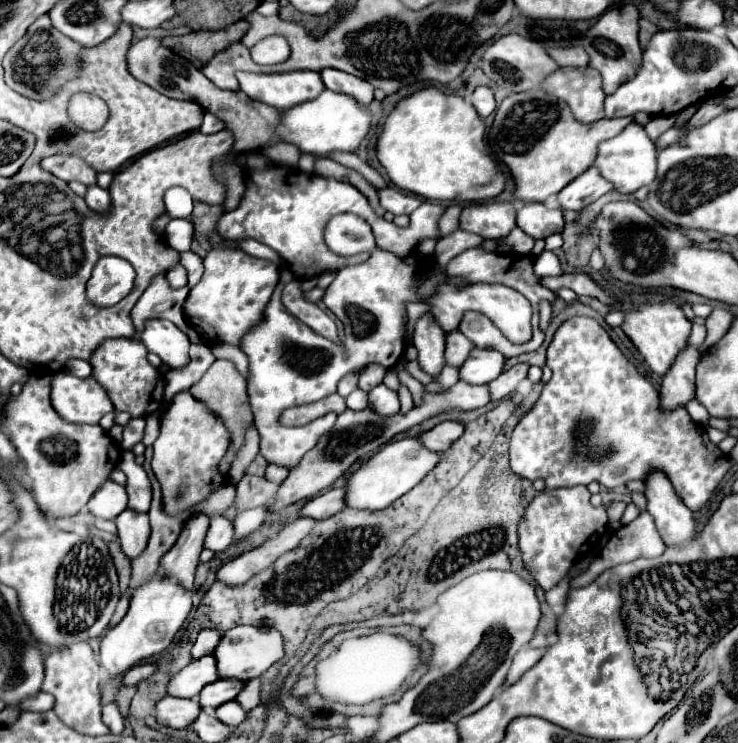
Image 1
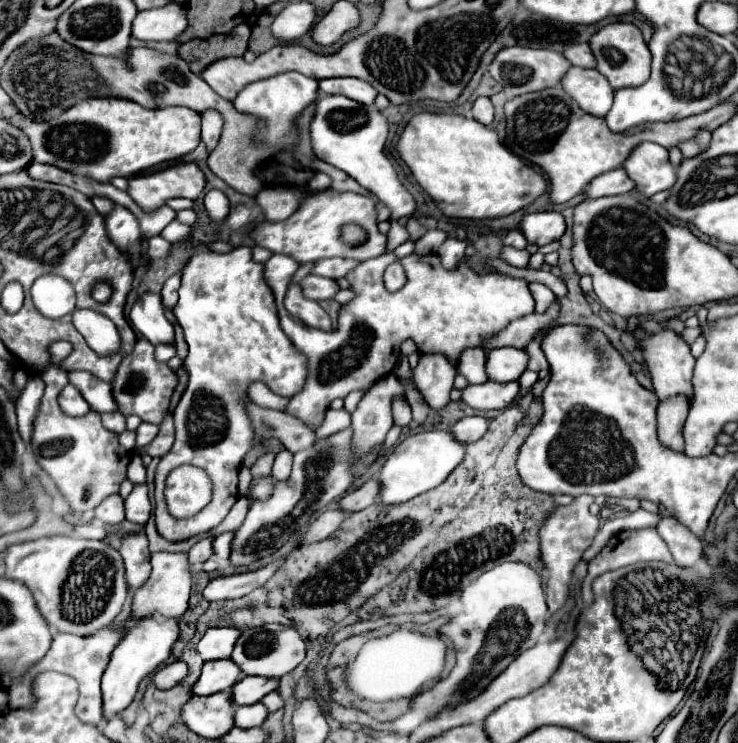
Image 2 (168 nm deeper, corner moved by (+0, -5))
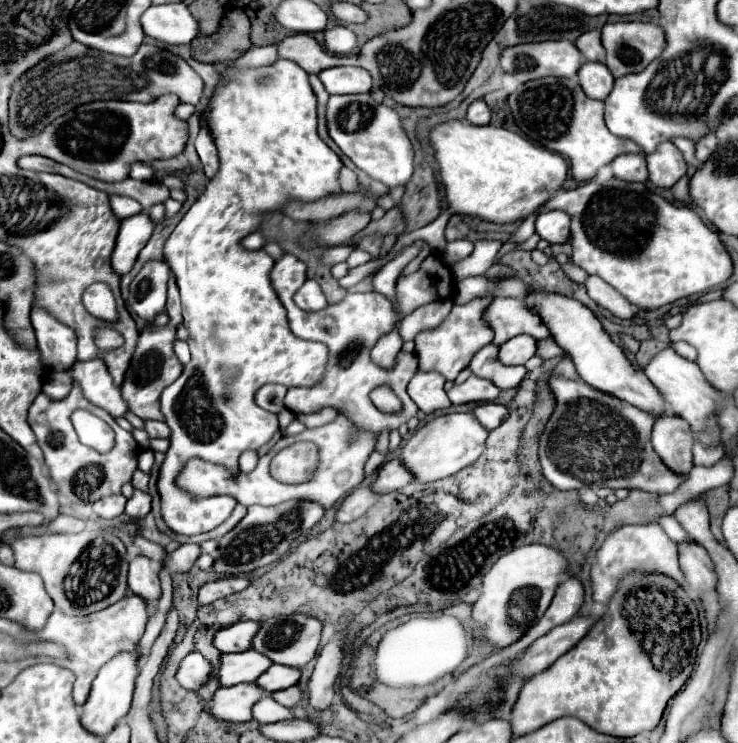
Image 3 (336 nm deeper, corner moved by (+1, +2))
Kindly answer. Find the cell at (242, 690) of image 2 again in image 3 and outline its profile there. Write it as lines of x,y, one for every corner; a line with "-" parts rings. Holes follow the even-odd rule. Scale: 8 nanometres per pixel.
272,664
272,668
268,668
260,676
260,680
256,680
256,684
266,688
268,692
276,692
276,690
284,690
284,688
290,688
290,686
298,684
298,680
300,680
300,670
298,668

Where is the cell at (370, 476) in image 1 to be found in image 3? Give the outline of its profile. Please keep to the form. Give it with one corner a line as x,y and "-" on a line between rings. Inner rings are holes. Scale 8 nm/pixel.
470,412
444,414
418,428
404,444
400,458
406,460
408,468
414,468
414,472
418,472
416,482
434,482
474,464
474,460
478,460
478,456
484,452
488,434
490,432
482,424
478,424
478,418

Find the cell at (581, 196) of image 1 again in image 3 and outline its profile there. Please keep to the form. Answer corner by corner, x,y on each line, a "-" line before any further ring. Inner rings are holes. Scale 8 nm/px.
624,154
612,160
612,172
616,178
622,178
626,182
646,182
648,180
648,168
646,158
642,154

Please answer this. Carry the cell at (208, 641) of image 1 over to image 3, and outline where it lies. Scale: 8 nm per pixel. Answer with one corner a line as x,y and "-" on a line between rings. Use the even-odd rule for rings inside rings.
246,620
246,622
238,622
232,624
230,628
222,628
216,636
214,636
214,646
218,650
226,652
246,652
248,648
252,648
252,640
258,634
260,624

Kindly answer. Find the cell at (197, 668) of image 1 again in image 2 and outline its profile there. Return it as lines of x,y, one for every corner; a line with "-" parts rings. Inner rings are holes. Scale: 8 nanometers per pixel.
219,659
219,661
207,661
203,665
201,677
193,685
193,695
213,695
221,691
229,691
235,681
239,681
243,673
231,659

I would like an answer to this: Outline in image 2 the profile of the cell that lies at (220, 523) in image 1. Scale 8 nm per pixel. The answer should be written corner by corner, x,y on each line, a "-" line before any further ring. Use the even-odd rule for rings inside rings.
205,537
189,549
189,561
191,563
203,563
211,555
213,555
213,537

